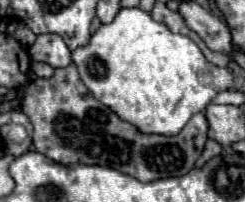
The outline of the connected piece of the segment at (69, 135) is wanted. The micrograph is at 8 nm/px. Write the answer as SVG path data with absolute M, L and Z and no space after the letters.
M75 64L57 68L51 78L37 78L25 88L21 110L33 124L33 146L61 164L99 164L151 182L169 176L185 176L201 156L207 142L205 114L195 114L175 136L143 134L103 106L81 82Z

